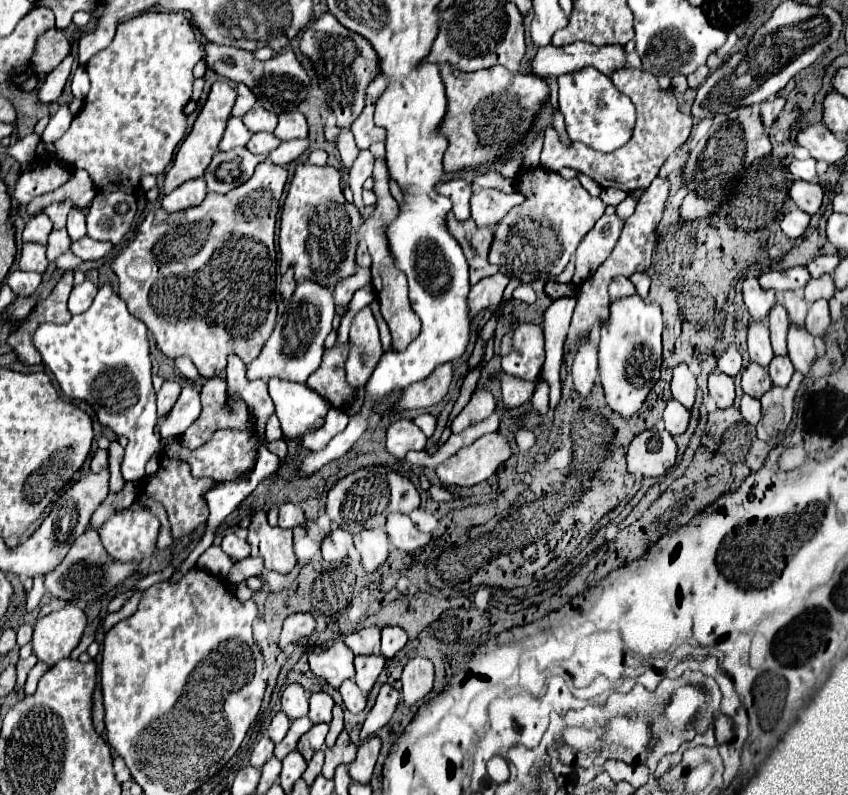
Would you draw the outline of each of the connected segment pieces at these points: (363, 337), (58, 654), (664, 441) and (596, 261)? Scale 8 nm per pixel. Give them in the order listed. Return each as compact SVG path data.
M364 307L354 319L350 327L350 355L346 361L346 379L354 387L364 387L374 365L382 355L378 323L372 315L370 307Z
M66 603L58 611L48 613L34 623L34 655L50 667L56 665L60 659L68 659L80 643L86 625L86 613L70 603Z
M662 425L642 431L628 447L628 471L644 477L662 477L676 465L676 441Z
M602 215L596 221L594 229L586 233L586 237L582 239L574 255L574 261L576 261L574 283L576 285L580 285L586 277L590 277L590 273L594 273L594 269L598 269L598 265L610 255L610 251L614 249L614 243L620 237L622 225L624 223L618 215Z

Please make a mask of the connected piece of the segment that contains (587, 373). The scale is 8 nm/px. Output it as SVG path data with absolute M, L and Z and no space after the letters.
M592 329L588 339L580 343L576 359L572 363L572 379L580 397L590 397L592 387L598 379L598 337L600 329Z

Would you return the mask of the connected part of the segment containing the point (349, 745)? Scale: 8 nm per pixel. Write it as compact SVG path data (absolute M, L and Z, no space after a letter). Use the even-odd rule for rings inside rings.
M342 731L336 745L332 749L326 749L326 763L324 763L324 769L322 769L322 775L326 779L332 779L334 777L334 769L338 765L350 765L356 757L356 745L350 741L348 733Z

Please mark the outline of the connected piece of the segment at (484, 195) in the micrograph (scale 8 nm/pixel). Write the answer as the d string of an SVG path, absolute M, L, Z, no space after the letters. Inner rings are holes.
M476 189L472 199L470 199L470 209L472 209L472 219L476 221L478 227L494 227L498 221L504 219L504 215L520 205L524 201L522 193L512 193L506 195L498 189Z

